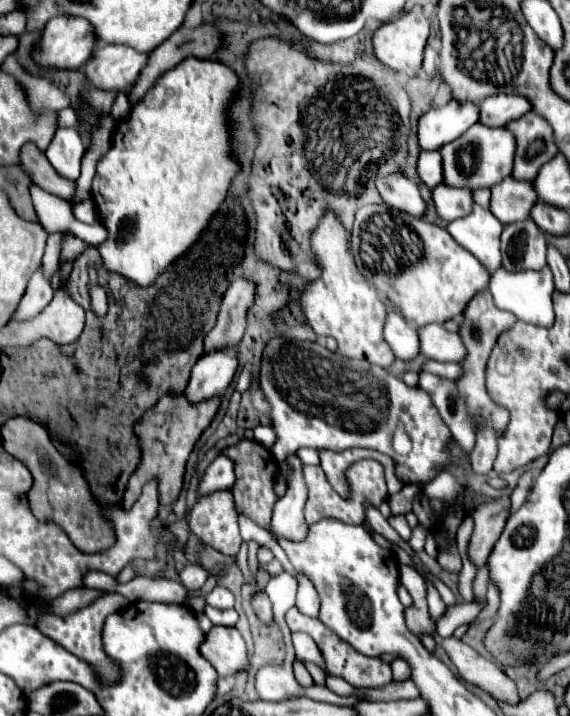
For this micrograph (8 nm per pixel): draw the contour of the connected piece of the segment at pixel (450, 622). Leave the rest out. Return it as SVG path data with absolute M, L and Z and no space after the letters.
M457 603L457 607L447 607L443 617L437 621L439 636L442 638L451 637L459 625L471 623L481 609L483 607L479 607L477 603Z

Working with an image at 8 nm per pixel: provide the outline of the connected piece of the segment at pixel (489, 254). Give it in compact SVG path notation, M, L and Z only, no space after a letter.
M473 203L471 215L463 219L455 219L447 225L451 237L471 251L491 273L501 265L501 251L499 251L499 235L503 225L493 217L489 209Z

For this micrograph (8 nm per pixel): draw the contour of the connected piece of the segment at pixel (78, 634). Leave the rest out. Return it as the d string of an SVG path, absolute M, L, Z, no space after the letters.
M103 595L103 597L99 597L95 603L91 603L89 607L79 609L79 611L67 615L65 619L45 613L45 615L39 617L37 627L39 627L47 637L51 637L51 639L57 641L59 645L63 645L67 651L71 651L73 655L79 655L81 659L87 659L87 663L91 663L91 665L99 671L99 675L103 677L103 681L105 681L105 683L111 683L111 681L115 681L115 679L119 677L119 671L117 671L117 667L115 667L115 665L105 657L105 653L103 653L103 647L101 647L101 629L103 629L103 623L105 623L107 615L121 611L127 603L129 603L129 601L127 601L123 595Z

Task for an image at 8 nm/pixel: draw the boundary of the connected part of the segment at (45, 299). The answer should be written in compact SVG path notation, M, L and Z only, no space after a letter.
M37 269L27 285L27 291L11 317L11 321L21 321L21 319L33 319L39 315L39 311L53 299L53 287L51 283L41 275L41 269Z

